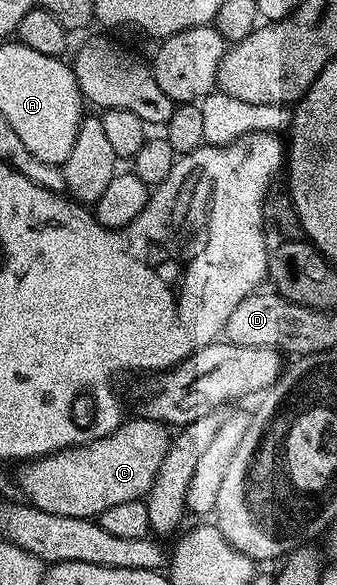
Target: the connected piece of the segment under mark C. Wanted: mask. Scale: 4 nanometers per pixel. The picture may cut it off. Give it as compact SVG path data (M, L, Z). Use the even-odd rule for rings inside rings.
M127 419L115 432L99 440L91 440L88 444L56 452L53 456L41 456L38 460L23 463L19 467L22 469L19 470L18 476L16 474L16 484L21 495L35 508L48 514L85 520L101 516L104 510L108 510L108 506L120 506L120 502L143 499L156 478L156 470L160 470L160 464L164 462L164 454L168 454L172 432L160 421L137 419Z

